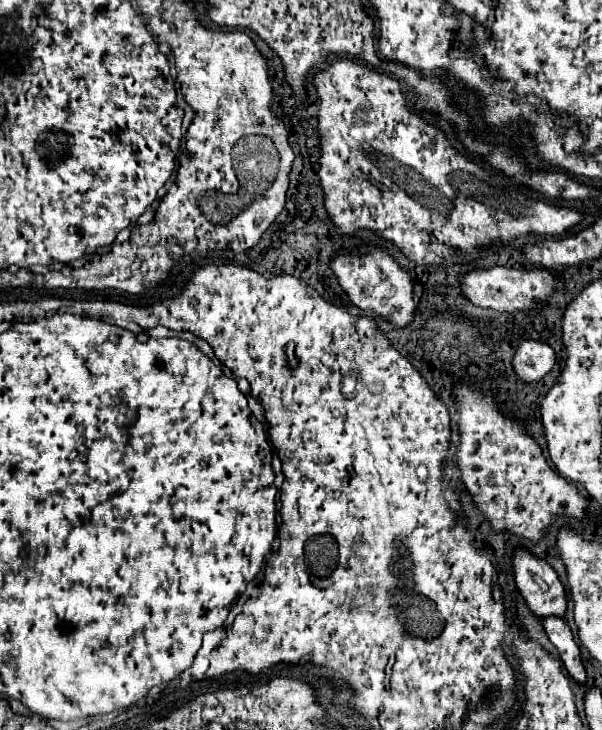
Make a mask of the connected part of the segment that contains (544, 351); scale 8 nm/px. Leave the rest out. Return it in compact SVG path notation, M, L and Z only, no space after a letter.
M527 340L517 348L513 358L515 374L525 382L539 382L555 364L555 352L549 344Z

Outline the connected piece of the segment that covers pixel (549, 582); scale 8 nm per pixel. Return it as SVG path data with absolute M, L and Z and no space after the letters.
M523 548L515 550L513 566L515 566L517 588L525 598L529 610L537 618L547 616L565 618L567 610L565 588L559 582L555 570L545 560L537 560Z

